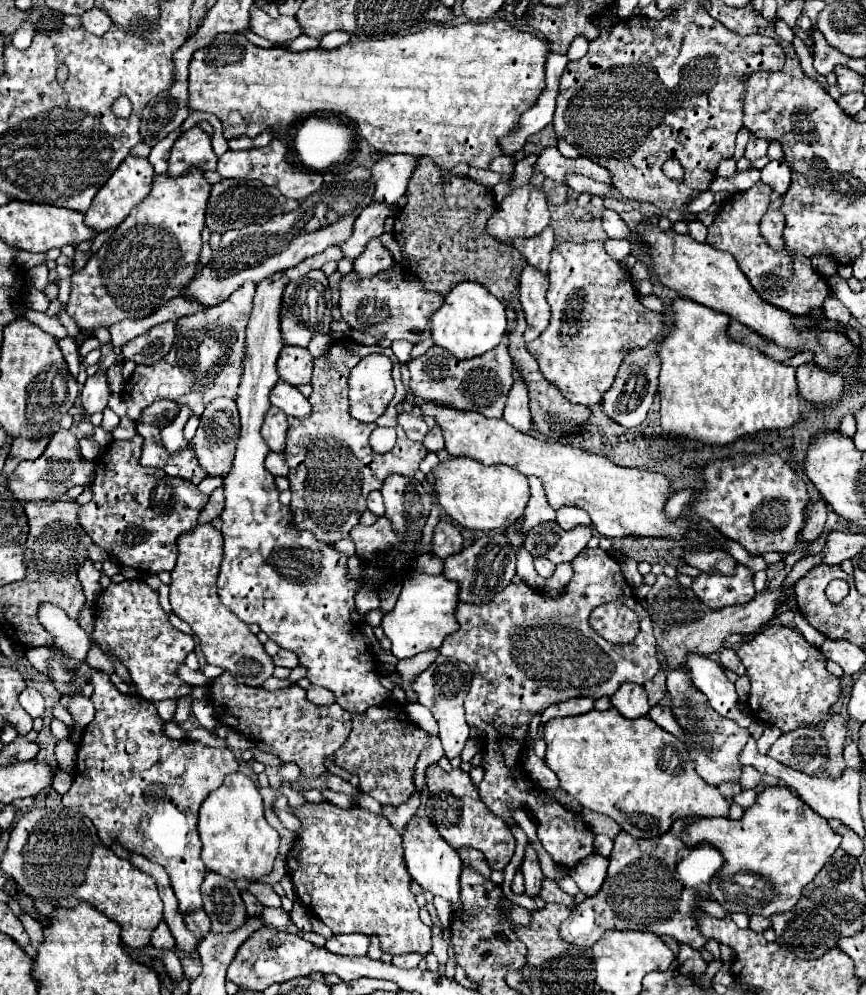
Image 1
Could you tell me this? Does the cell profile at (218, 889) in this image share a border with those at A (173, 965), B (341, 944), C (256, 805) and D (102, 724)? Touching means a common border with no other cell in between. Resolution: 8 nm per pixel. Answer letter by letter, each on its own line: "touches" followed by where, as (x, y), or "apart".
A: apart
B: apart
C: touches (220, 874)
D: touches (200, 889)

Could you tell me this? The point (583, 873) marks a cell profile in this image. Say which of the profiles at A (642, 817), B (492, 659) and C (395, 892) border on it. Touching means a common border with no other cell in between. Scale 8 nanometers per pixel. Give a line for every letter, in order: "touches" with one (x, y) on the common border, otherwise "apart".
A: apart
B: touches (581, 860)
C: apart

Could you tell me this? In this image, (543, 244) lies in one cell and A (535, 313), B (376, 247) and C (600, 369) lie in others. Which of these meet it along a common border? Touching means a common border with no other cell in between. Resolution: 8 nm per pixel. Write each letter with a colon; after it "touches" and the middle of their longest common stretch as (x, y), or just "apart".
A: touches (535, 267)
B: apart
C: touches (549, 258)

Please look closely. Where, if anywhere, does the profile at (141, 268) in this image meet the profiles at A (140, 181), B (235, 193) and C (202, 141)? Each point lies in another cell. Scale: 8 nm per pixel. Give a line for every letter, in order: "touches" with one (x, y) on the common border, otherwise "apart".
A: touches (139, 202)
B: touches (207, 204)
C: touches (185, 173)

